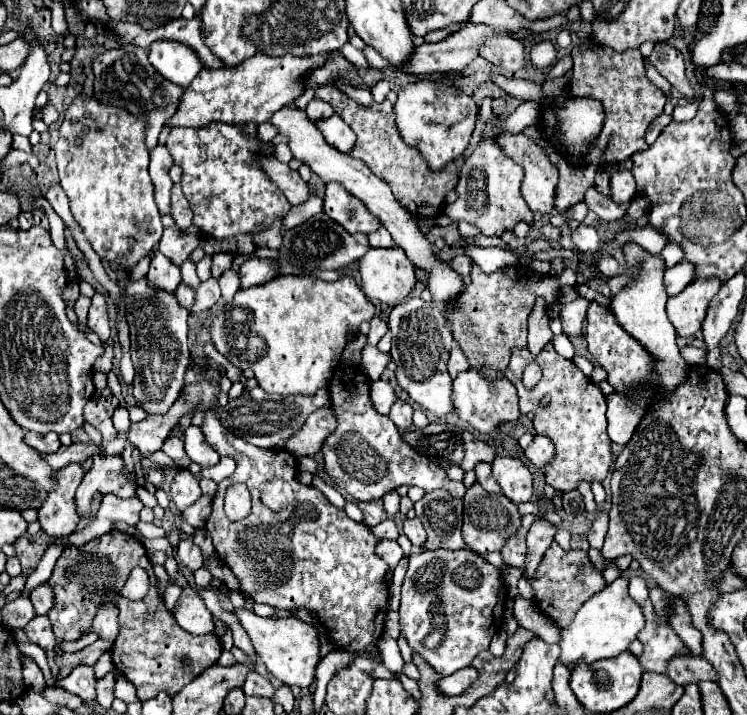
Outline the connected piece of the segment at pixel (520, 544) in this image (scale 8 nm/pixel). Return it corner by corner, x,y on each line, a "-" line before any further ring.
524,515
521,518
520,529
506,539
504,547
500,549
500,555
502,555
502,561
504,565
508,567
518,567
518,569
524,569
524,561
526,561
526,534
532,524
533,515

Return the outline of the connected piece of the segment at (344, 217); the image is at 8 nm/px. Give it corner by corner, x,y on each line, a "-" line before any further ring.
326,183
324,191
324,213
340,223
348,233
372,233
382,227
380,221
362,205
360,199
352,197
344,187

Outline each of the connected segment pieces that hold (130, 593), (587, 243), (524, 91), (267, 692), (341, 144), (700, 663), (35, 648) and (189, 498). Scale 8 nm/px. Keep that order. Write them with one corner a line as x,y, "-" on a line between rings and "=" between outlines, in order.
141,567
133,569
133,577
129,577
125,586
118,591
119,595
132,600
144,598
150,586
149,576
=
580,223
580,227
572,231
572,243
584,253
596,253
600,239
598,239
598,233
594,227
=
492,74
491,80
512,96
523,101
538,101
541,97
542,85
528,80
510,80
503,75
=
250,671
248,677
246,677
246,683
244,683
244,693
246,695
252,695
252,697
266,697
266,699
272,699
274,695
274,687
268,679
264,679
262,675
258,675
256,671
=
334,113
334,117
320,119
320,121
314,121
314,123
320,129
320,133
324,135
326,143
332,145
334,149
342,151
342,153
348,153
348,149
352,149
352,143
356,143
356,135
342,121
342,117
338,117
336,113
=
676,657
668,663
668,677
680,685
700,683
700,681
718,681
716,669
704,657
=
22,629
15,630
14,638
16,645
25,656
29,656
38,664
43,672
46,685
50,687
57,687
56,679
53,677
51,670
47,663
47,657
45,651
38,645
32,643
=
188,469
178,471
178,475
174,477
174,481
172,481
172,485
170,485
170,497
172,497
174,505
176,505
180,511
184,511
184,509
190,507
200,495
202,495
202,491
200,491
198,479
196,479

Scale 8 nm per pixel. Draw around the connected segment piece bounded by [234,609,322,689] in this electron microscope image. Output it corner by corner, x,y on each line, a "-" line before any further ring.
238,609
234,613
240,619
246,633
250,635
256,655
276,679
280,679
286,685
298,685
300,689
308,689
314,683
314,671
322,657
320,657
318,633
312,625
298,621
294,617
288,617
288,619
260,617
248,609

